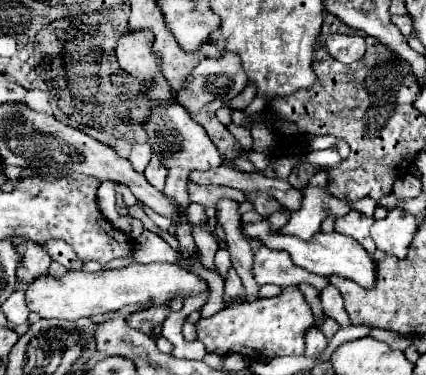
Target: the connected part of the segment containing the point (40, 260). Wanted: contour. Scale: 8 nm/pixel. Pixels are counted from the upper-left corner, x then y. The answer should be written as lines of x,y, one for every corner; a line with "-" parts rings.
32,241
26,243
26,253
22,255
20,259
20,267
16,271
16,277
18,281
22,281
24,285
28,285
28,281
34,281
36,277
48,273
48,267
50,267
50,257
48,253
44,251
42,245
36,245

